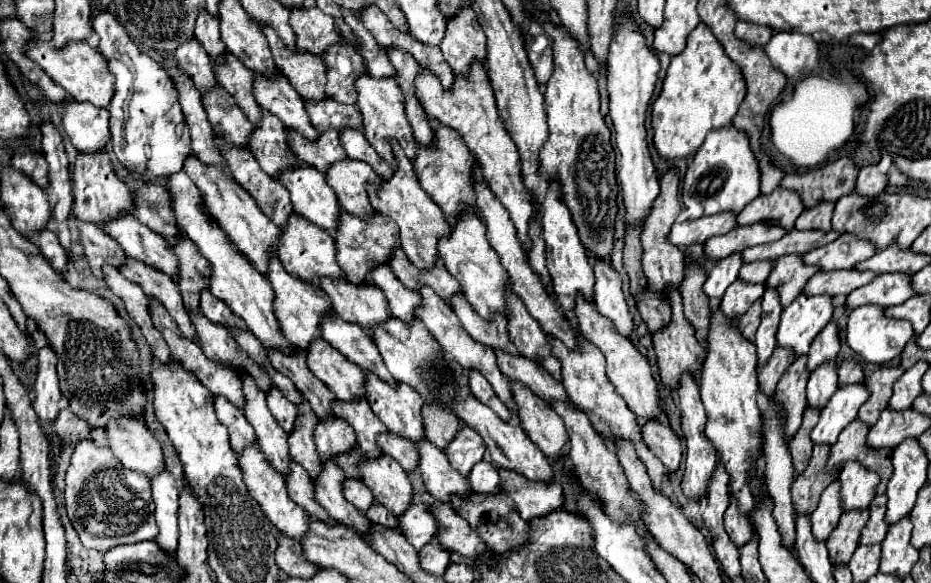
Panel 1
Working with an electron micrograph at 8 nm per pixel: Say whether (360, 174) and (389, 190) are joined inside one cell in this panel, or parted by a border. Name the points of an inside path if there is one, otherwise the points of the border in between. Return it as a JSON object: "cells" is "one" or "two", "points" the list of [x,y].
{"cells":"two","points":[[373,212],[373,207],[369,200],[367,186],[380,186],[382,181]]}

